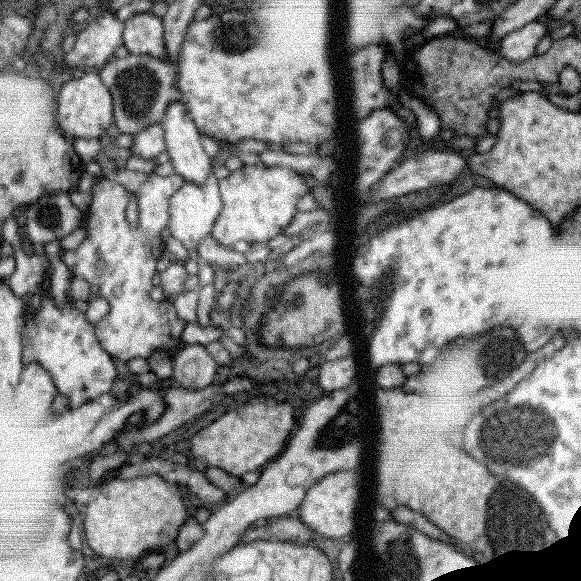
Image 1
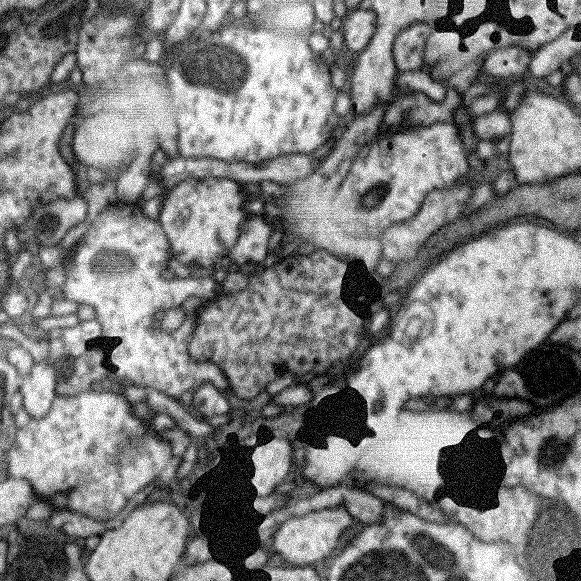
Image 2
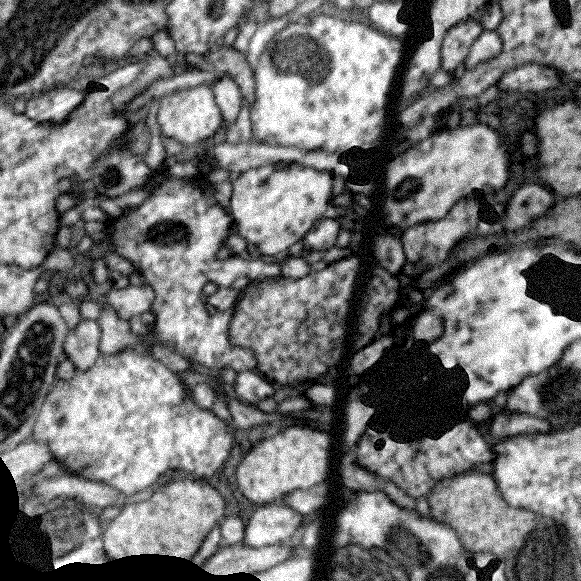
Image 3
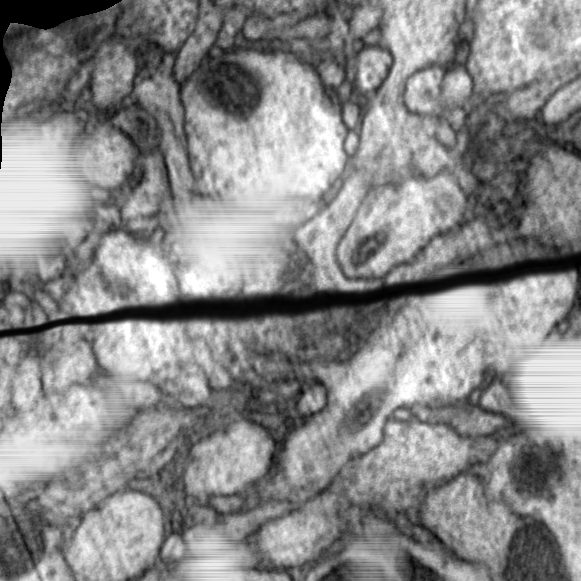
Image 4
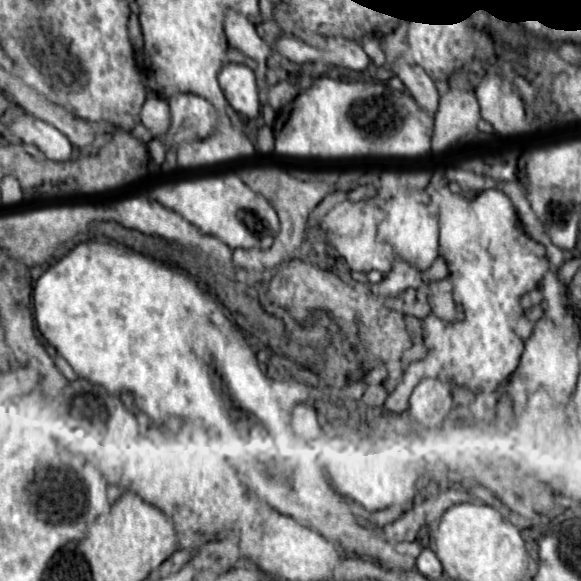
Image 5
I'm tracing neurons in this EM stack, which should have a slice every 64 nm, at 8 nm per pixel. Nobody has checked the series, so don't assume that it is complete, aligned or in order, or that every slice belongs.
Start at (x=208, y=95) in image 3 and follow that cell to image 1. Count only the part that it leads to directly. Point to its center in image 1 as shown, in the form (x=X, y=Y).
(x=85, y=109)

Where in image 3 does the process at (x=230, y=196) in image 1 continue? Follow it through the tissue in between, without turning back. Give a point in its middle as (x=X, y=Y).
(x=322, y=237)

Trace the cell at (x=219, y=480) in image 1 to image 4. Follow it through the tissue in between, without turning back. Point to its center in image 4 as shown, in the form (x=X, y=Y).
(x=222, y=504)

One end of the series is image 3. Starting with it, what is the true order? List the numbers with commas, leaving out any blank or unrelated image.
3, 2, 4, 5, 1

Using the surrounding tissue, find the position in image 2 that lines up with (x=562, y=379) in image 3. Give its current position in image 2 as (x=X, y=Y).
(x=545, y=359)

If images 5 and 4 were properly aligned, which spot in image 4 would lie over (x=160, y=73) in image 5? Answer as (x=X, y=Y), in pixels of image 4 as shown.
(x=450, y=47)

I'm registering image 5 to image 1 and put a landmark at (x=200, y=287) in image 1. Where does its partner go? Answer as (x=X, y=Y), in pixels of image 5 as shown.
(x=416, y=315)

